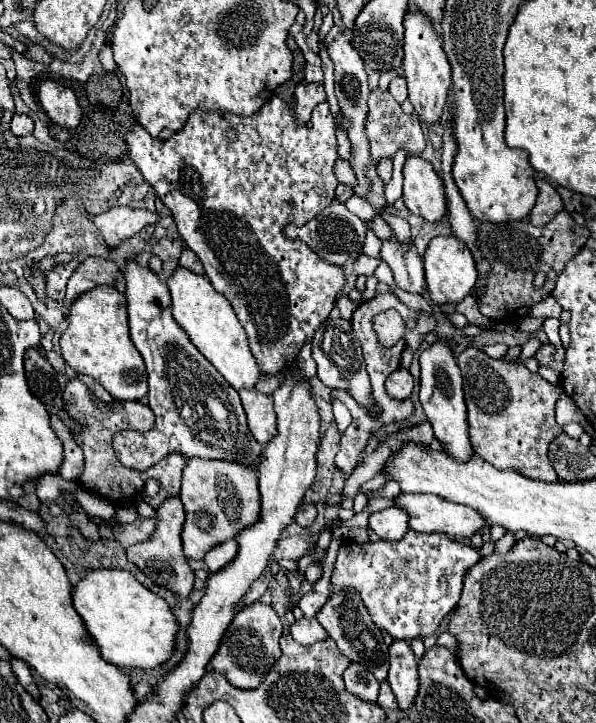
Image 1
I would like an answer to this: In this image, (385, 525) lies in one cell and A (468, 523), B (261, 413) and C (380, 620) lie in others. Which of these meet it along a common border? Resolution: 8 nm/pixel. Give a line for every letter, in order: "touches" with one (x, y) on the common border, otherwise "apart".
A: touches (407, 513)
B: apart
C: touches (394, 540)

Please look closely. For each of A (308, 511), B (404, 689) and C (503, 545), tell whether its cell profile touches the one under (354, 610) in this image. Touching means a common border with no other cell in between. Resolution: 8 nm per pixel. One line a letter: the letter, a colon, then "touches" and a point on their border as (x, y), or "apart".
A: apart
B: touches (389, 660)
C: apart

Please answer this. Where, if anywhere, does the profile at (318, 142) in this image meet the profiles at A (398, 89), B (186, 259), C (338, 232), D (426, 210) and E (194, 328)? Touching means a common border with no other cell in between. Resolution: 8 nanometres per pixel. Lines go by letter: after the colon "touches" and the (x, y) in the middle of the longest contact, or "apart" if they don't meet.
A: apart
B: touches (197, 257)
C: touches (304, 241)
D: apart
E: touches (239, 322)

